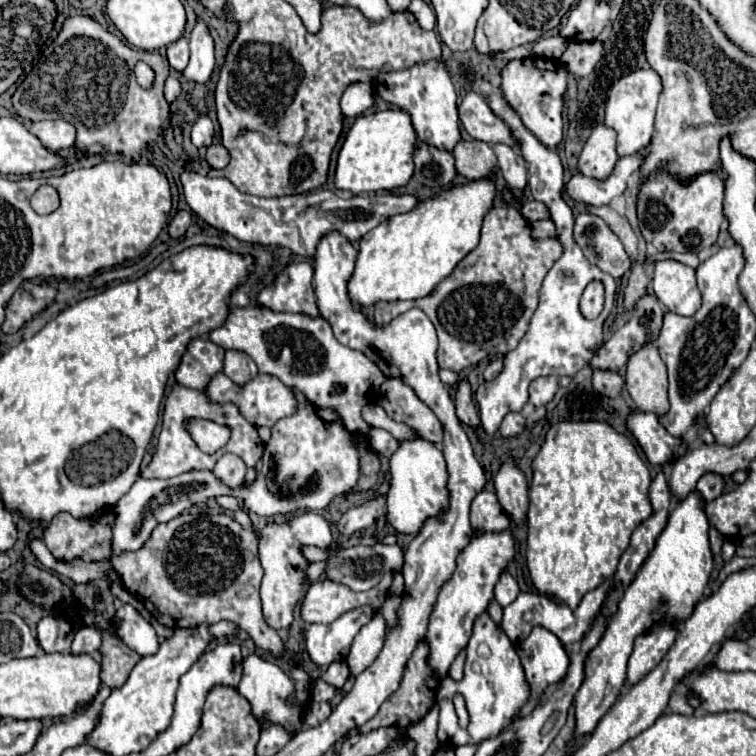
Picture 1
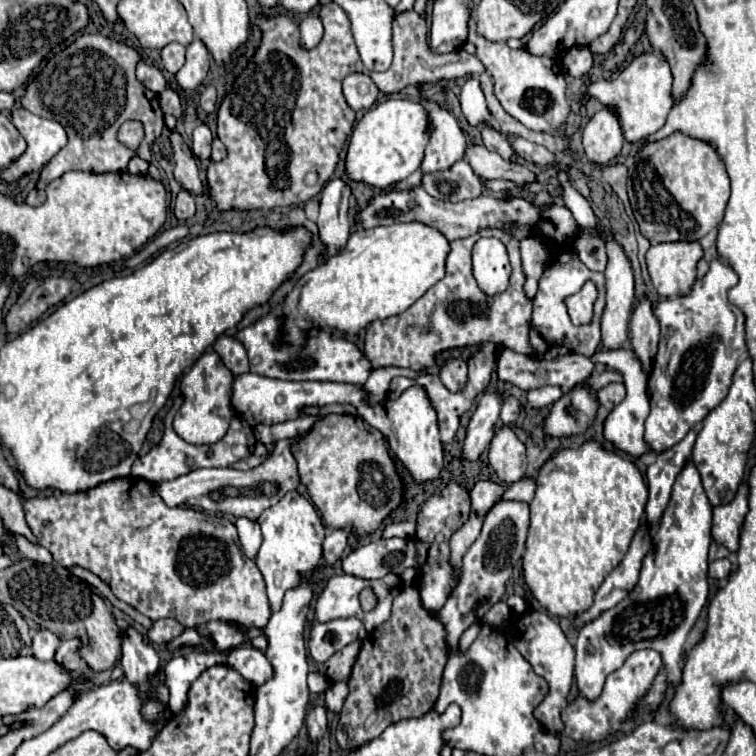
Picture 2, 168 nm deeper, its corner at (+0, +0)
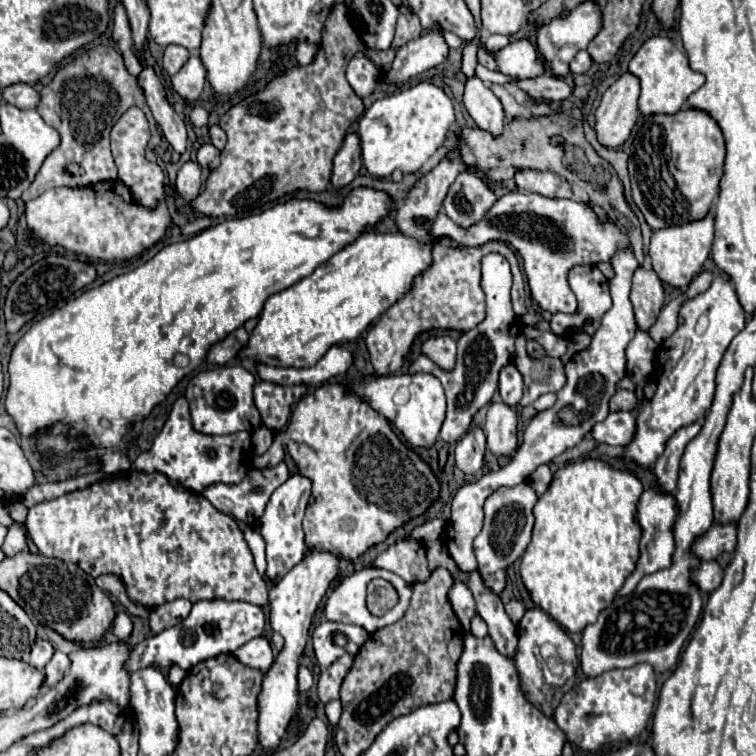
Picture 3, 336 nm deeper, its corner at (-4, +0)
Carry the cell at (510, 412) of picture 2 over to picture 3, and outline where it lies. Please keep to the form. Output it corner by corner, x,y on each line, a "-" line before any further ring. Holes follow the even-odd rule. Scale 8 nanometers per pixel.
514,362
506,364
498,378
498,392
500,392
502,400
508,406
518,406
518,402
522,398
522,388
524,388
524,380
522,380
522,374
518,372
518,368
514,366

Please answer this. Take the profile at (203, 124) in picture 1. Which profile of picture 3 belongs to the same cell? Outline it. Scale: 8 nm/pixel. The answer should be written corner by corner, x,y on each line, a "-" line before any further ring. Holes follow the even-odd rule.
204,144
198,150
198,164
202,168
208,168
208,170
218,168
218,164
220,164
220,150
216,150
212,144

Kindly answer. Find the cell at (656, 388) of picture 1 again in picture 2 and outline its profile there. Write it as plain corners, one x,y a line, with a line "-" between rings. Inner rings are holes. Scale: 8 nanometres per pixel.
642,298
630,318
630,342
644,372
650,372
650,368
654,366
654,356
658,352
658,340
660,340
658,320
652,312
650,302

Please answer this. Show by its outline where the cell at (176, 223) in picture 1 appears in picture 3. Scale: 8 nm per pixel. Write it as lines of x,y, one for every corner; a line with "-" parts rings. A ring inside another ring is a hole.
184,162
182,168
178,170
178,178
176,178
176,190
182,194
182,198
188,202
192,198
198,196
202,186
202,178
200,178
200,166
198,162

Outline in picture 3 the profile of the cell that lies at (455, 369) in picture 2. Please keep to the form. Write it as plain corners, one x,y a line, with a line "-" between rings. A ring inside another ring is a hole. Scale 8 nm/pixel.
432,336
422,342
422,352
440,368
452,370
456,362
456,342
450,336

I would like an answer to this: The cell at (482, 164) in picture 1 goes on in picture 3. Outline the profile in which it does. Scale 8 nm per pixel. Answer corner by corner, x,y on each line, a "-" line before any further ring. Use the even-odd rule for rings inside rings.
518,170
516,184
524,192
538,192
546,198
572,198
572,186
554,172

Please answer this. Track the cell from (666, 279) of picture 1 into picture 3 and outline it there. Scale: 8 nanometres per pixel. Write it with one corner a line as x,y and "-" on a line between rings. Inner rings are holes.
710,212
702,220
694,220
690,224
678,226
678,228
654,230
650,250
648,250
648,254
652,258
652,268
666,284
670,284
674,288
686,288
690,284
690,280
704,266
704,262
710,254
712,240
714,240
714,216

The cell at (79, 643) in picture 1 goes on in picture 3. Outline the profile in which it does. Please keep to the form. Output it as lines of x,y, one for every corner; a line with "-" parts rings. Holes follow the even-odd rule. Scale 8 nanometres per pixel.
56,650
54,656
52,656
52,660
50,660
50,662
46,664
46,668
44,668
46,678
44,678
42,688
52,688
54,684
58,684
58,680
62,680
62,676
64,676
64,672
66,672
68,666
70,666
68,656
66,656
64,652

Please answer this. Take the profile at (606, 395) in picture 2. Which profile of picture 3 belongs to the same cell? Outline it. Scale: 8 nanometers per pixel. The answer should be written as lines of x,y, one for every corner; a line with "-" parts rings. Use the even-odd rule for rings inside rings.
618,390
612,400
610,400
610,410
616,412
616,410
626,410
626,412
634,412
638,408
638,398
634,392
628,392
628,390

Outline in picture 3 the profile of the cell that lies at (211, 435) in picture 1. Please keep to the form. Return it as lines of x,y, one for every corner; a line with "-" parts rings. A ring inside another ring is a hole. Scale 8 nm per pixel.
228,364
216,370
208,370
202,374
196,374
188,388
186,388
186,400
190,402
190,414
194,428
202,434
234,434
240,430
256,432
262,426
258,408
254,406
254,390
256,378
240,364

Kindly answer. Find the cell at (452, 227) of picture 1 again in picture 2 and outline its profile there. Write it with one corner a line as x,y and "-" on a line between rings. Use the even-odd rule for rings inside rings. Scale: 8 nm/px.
418,220
406,224
356,230
342,254
304,274
284,300
284,340
304,344
312,326
358,332
372,320
388,318
412,306
430,286
446,274
450,240
436,228

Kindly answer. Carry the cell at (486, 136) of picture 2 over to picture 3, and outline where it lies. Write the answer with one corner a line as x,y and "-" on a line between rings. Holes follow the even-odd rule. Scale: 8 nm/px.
478,76
466,78
464,86
464,106
478,128
492,132
494,136
502,134
504,128
504,108
494,92
484,86

